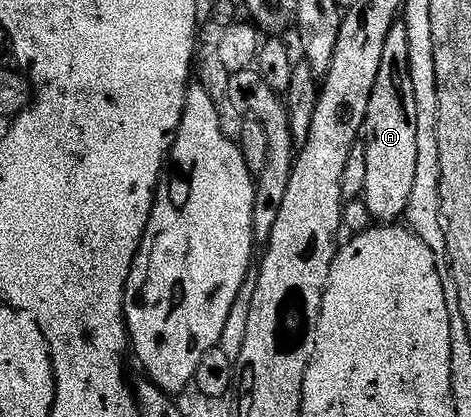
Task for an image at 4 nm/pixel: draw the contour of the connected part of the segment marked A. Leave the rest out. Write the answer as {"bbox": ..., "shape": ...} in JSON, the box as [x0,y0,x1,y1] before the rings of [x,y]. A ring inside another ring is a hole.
{"bbox":[363,23,421,223],"shape":[[[395,23],[383,47],[379,75],[367,103],[363,144],[367,159],[367,183],[363,202],[377,223],[393,223],[404,218],[411,191],[419,179],[417,160],[421,145],[417,142],[417,89],[413,86],[413,69],[409,66],[411,36],[404,24]]]}

